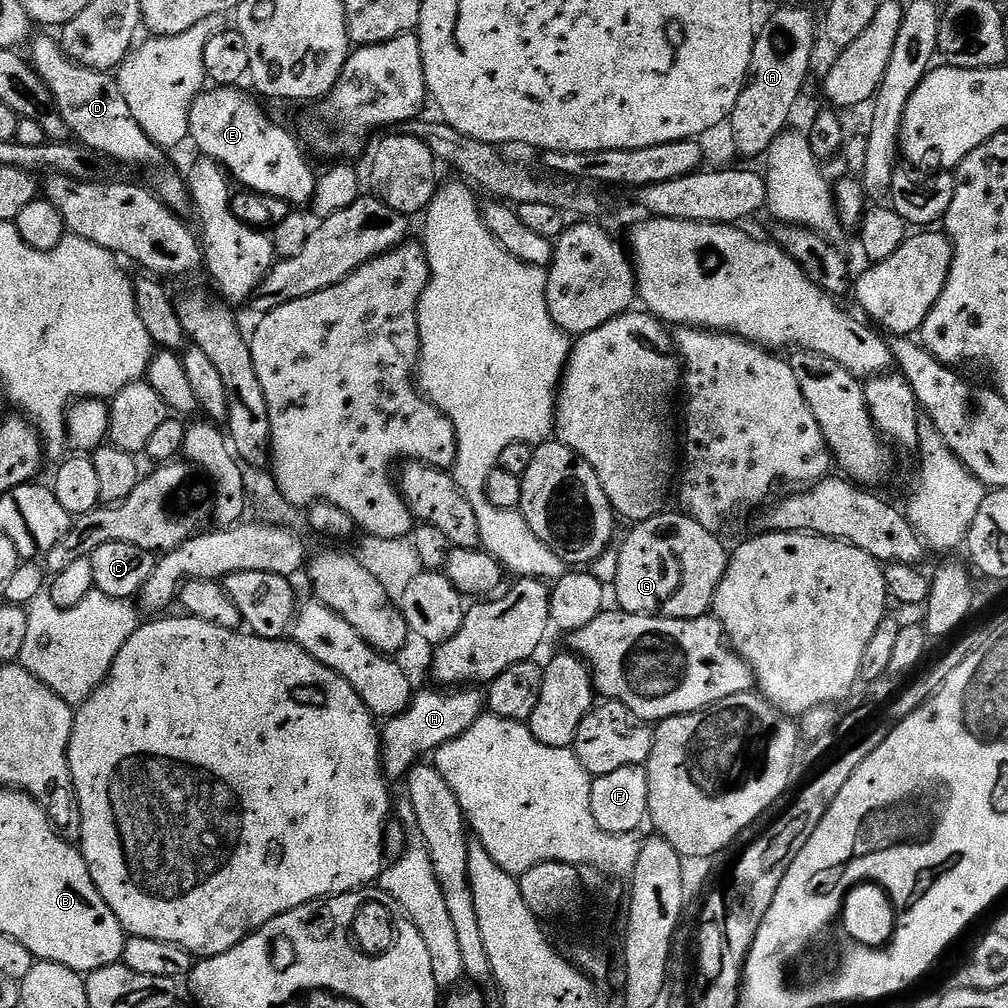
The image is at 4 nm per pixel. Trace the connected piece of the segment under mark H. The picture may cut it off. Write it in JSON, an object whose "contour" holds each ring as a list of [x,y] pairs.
{"contour":[[[431,686],[425,692],[417,691],[412,697],[412,703],[408,705],[407,710],[397,716],[387,717],[380,728],[380,762],[384,766],[384,775],[389,781],[403,781],[407,777],[408,771],[412,765],[417,763],[427,754],[435,753],[436,749],[442,747],[446,742],[466,734],[478,718],[485,715],[486,696],[479,687],[476,686],[457,686],[451,690],[441,690],[439,687]]]}

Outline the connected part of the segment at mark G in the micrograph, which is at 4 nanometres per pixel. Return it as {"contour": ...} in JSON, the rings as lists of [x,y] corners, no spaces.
{"contour":[[[669,510],[661,511],[659,516],[652,516],[648,520],[639,521],[635,525],[636,528],[624,540],[624,545],[619,545],[617,560],[617,578],[614,583],[614,590],[616,590],[616,600],[618,603],[619,611],[633,612],[639,616],[664,616],[668,620],[693,620],[699,616],[709,615],[712,607],[712,599],[718,590],[718,582],[722,582],[722,574],[726,574],[726,566],[728,565],[728,558],[730,555],[729,549],[724,549],[724,544],[720,541],[721,537],[715,532],[706,530],[696,520],[692,520],[686,515],[681,514],[679,511],[668,512]]]}

